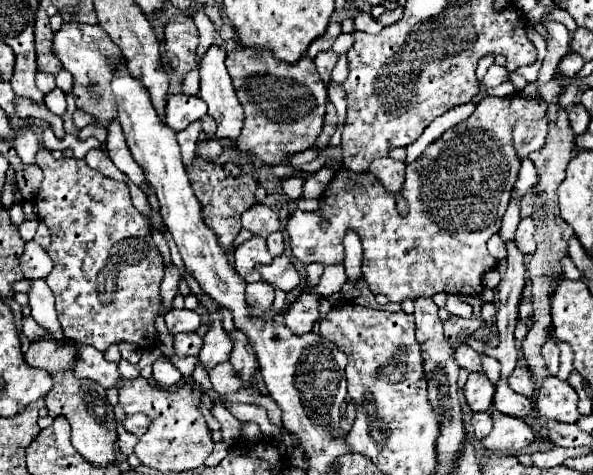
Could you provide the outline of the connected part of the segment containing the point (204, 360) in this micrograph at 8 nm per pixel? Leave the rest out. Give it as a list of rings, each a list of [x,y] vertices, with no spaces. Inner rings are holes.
[[[198,296],[198,300],[208,308],[210,312],[210,330],[204,336],[204,346],[198,354],[200,364],[204,366],[204,370],[212,370],[216,364],[220,364],[222,360],[228,360],[230,350],[232,350],[232,340],[228,338],[228,334],[222,328],[220,316],[216,314],[216,302],[212,298],[204,298]]]

